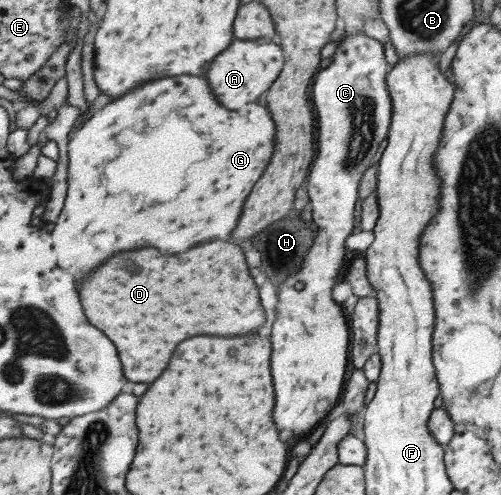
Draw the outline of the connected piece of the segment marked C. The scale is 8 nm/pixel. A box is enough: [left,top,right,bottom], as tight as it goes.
[272,30,392,437]

